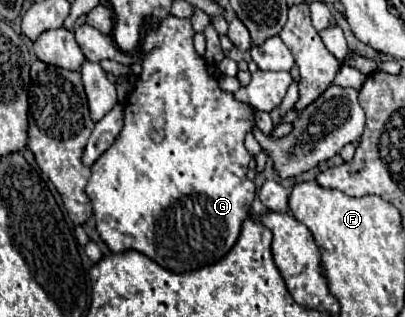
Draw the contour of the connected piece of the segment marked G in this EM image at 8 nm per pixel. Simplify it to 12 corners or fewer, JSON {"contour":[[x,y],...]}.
{"contour":[[188,18],[146,34],[86,194],[116,254],[176,274],[250,216],[252,108]]}

